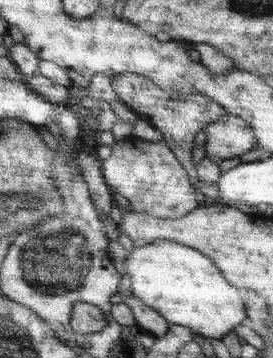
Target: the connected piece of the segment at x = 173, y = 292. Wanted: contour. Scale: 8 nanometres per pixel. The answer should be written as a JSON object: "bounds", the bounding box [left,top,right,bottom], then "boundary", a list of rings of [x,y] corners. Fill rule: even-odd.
{"bounds":[125,240,247,339],"boundary":[[[160,240],[134,246],[125,264],[125,275],[131,278],[131,294],[156,310],[171,325],[187,327],[202,337],[221,339],[236,326],[247,322],[242,294],[235,286],[229,286],[217,265],[197,250]]]}

